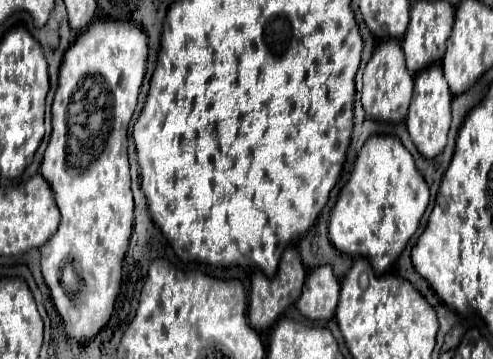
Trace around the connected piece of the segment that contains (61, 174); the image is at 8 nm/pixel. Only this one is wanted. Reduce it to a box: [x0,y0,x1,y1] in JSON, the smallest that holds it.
[40,19,148,343]

